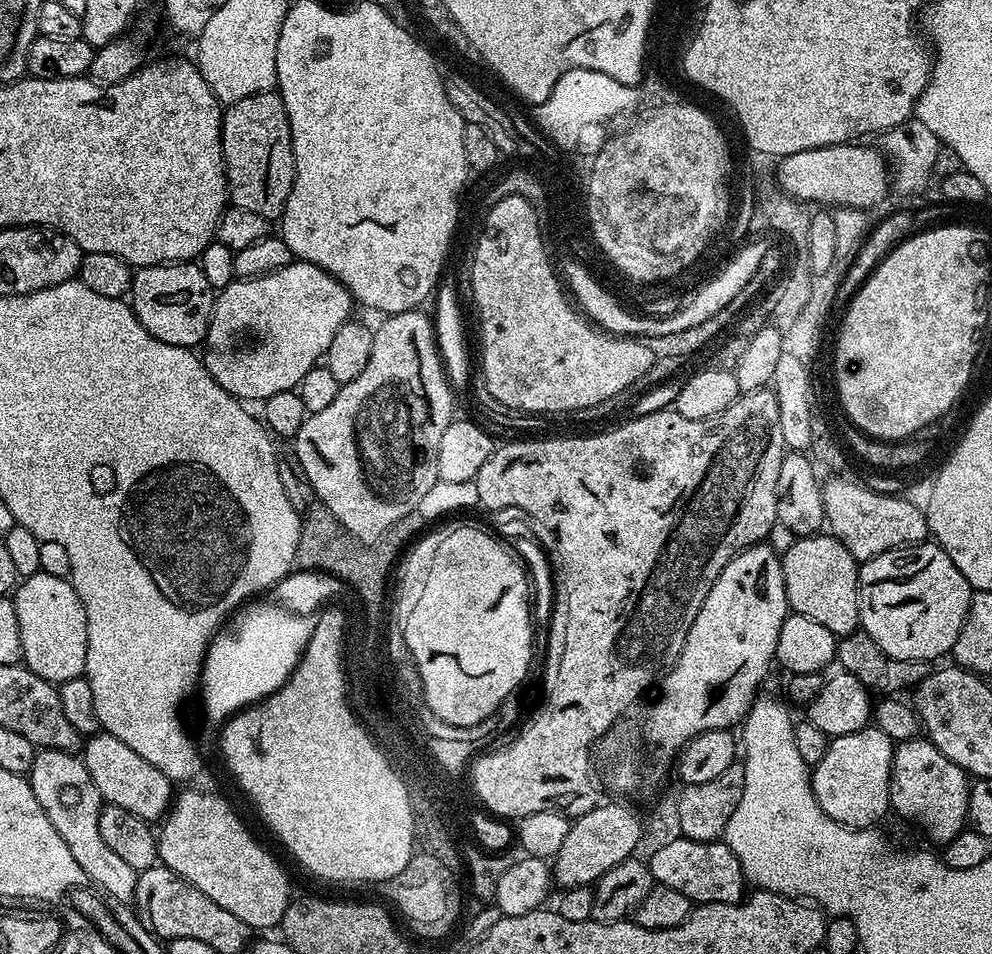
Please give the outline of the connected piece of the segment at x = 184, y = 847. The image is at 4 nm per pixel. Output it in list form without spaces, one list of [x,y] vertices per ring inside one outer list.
[[[192,788],[175,797],[171,808],[163,817],[158,828],[159,863],[165,864],[174,874],[178,874],[186,882],[198,886],[206,898],[214,898],[218,906],[230,910],[237,918],[242,918],[249,928],[273,928],[279,925],[285,910],[290,903],[288,896],[288,876],[284,868],[248,833],[246,825],[240,821],[240,816],[220,796],[212,792],[199,792]]]

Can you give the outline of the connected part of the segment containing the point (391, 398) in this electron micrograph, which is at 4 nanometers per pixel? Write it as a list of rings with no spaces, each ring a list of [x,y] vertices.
[[[413,310],[410,312],[393,312],[387,318],[381,320],[384,321],[381,322],[380,329],[377,327],[373,331],[370,362],[366,362],[362,374],[358,374],[358,378],[354,378],[354,382],[342,384],[338,390],[338,395],[334,397],[334,402],[330,402],[330,406],[309,414],[302,422],[298,434],[294,437],[297,460],[295,460],[295,463],[305,481],[310,485],[311,491],[328,507],[330,514],[334,514],[334,518],[344,527],[345,532],[353,540],[363,545],[372,544],[379,540],[383,532],[390,526],[394,526],[394,522],[398,522],[398,518],[406,518],[406,514],[419,509],[422,498],[426,498],[426,490],[430,490],[430,486],[434,486],[438,479],[438,445],[442,443],[442,434],[446,434],[446,426],[450,426],[454,419],[454,413],[452,413],[454,389],[449,384],[448,376],[444,371],[444,364],[440,358],[433,317],[429,313],[427,316],[424,310]]]

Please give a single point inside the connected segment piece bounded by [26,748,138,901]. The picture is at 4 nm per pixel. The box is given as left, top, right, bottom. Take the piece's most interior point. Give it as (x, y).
(60, 781)

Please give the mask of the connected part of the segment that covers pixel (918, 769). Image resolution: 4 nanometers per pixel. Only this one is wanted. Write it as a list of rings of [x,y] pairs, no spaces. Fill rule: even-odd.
[[[927,738],[907,740],[892,749],[888,802],[893,813],[917,824],[932,844],[951,842],[968,824],[970,777]]]

